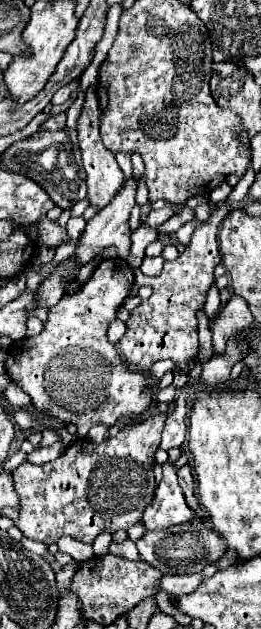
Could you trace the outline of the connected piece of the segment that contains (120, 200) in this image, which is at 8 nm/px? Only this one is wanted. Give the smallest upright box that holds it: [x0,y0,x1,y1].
[73,178,137,266]

